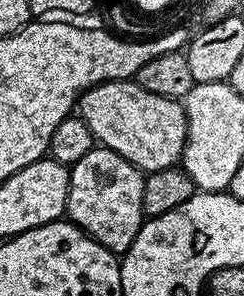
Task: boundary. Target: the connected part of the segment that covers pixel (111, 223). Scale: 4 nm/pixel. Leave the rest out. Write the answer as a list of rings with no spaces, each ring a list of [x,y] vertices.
[[[95,148],[69,171],[69,195],[65,205],[68,221],[92,236],[112,254],[123,256],[141,231],[143,215],[142,171],[113,150]]]

